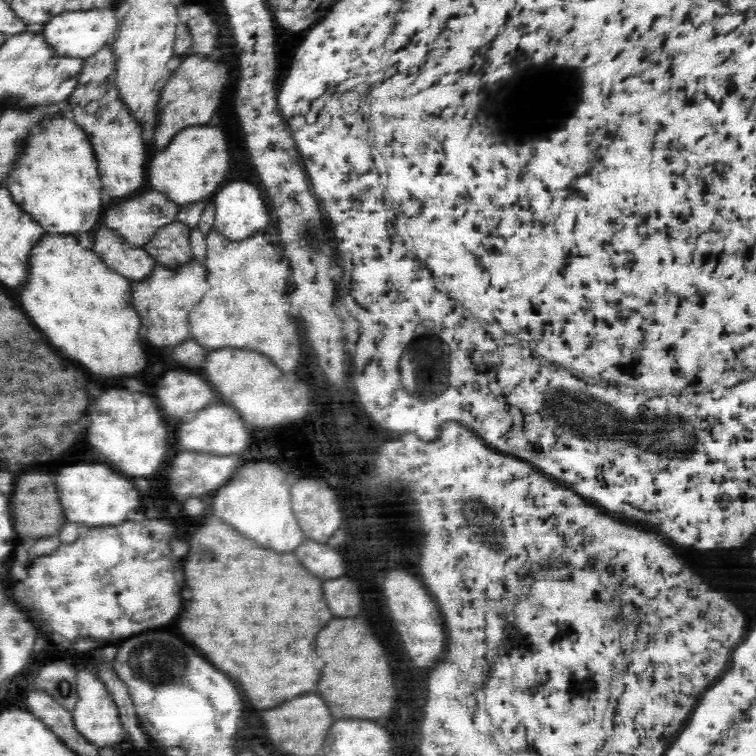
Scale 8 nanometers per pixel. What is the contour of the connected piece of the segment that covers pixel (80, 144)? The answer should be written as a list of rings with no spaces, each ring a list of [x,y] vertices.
[[[68,113],[46,119],[38,132],[26,138],[26,152],[18,160],[18,168],[10,172],[6,187],[24,212],[34,216],[48,234],[88,234],[102,220],[100,178],[96,172],[93,146]]]

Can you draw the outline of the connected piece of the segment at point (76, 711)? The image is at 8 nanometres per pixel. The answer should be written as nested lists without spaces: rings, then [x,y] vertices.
[[[82,669],[75,671],[77,684],[77,701],[71,710],[73,723],[76,730],[86,738],[86,740],[98,748],[112,748],[118,746],[124,740],[124,730],[122,730],[121,720],[117,704],[105,684],[97,677],[95,671]]]

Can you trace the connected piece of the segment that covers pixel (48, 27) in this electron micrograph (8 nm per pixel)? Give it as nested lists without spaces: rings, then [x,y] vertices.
[[[116,8],[95,9],[90,11],[65,12],[53,16],[45,25],[43,32],[45,40],[53,46],[55,54],[60,56],[88,59],[96,55],[108,44],[110,38],[116,40],[120,32],[120,20],[114,17]]]

